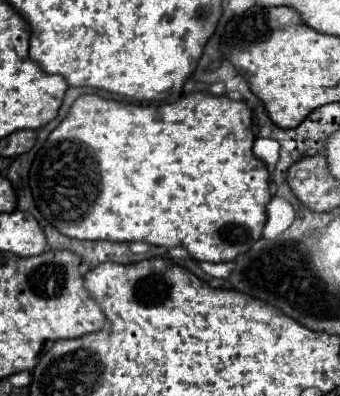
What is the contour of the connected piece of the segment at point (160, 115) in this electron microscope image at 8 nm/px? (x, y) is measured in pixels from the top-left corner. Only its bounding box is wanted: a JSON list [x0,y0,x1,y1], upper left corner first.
[30,92,272,262]

